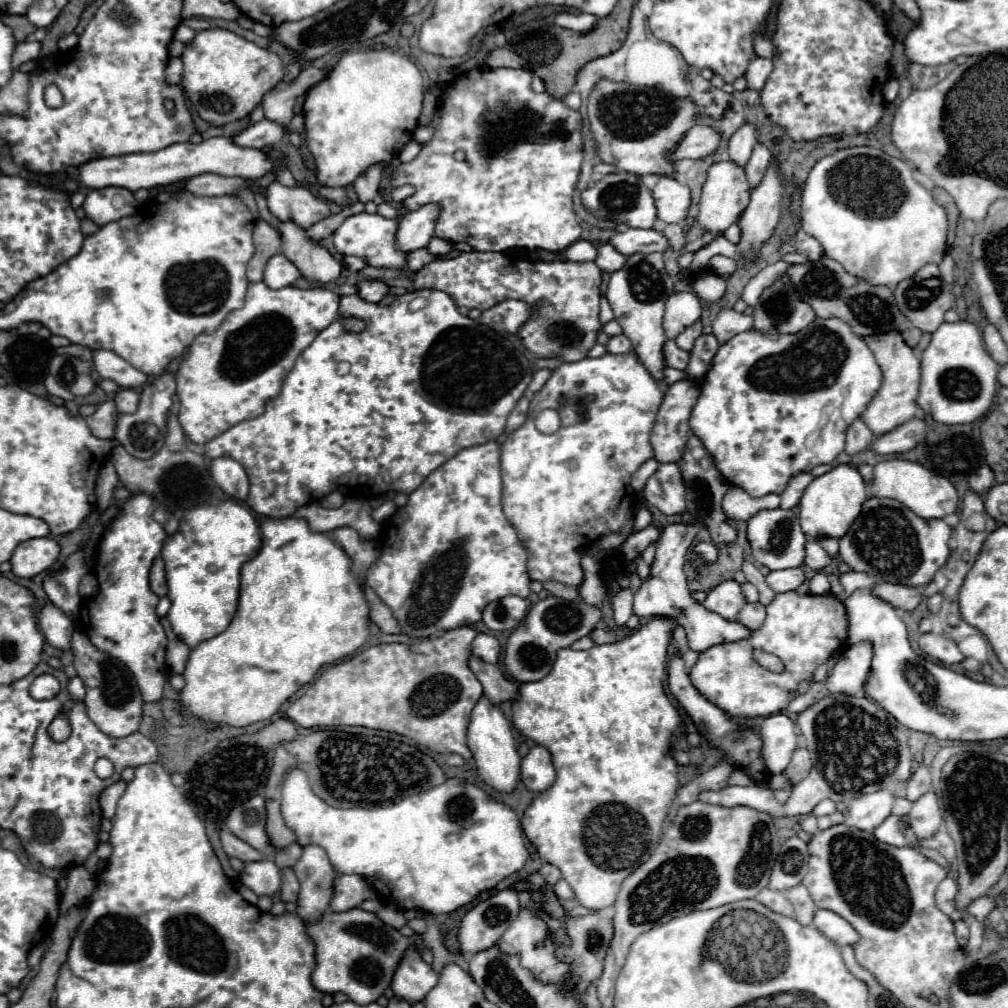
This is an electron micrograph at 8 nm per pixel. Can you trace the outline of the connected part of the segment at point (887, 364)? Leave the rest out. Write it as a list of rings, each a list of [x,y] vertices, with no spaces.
[[[889,330],[877,336],[865,336],[863,342],[873,352],[881,372],[883,372],[883,384],[877,390],[875,398],[869,402],[867,410],[863,412],[863,422],[873,430],[873,434],[885,434],[905,422],[909,422],[917,412],[917,388],[919,388],[919,372],[921,372],[921,360],[917,358],[915,350],[905,342],[899,330]]]

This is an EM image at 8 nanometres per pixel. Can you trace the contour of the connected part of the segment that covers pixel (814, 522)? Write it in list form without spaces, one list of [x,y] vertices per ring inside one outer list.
[[[839,464],[831,468],[827,474],[813,478],[813,482],[805,488],[801,502],[799,502],[799,520],[801,528],[807,536],[821,538],[821,536],[833,536],[841,538],[853,520],[859,516],[863,502],[869,498],[867,484],[859,470],[851,464]]]

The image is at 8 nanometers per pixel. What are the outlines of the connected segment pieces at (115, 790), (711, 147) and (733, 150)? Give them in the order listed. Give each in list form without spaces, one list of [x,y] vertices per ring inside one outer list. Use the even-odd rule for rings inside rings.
[[[119,780],[119,782],[115,782],[115,784],[111,784],[111,786],[107,786],[103,792],[101,792],[101,810],[103,810],[103,816],[105,818],[113,818],[115,816],[115,812],[117,812],[117,802],[119,802],[119,798],[121,798],[121,794],[125,792],[125,782],[123,780]]]
[[[693,126],[683,136],[683,140],[677,144],[677,148],[667,154],[667,158],[671,162],[683,160],[683,158],[705,158],[711,152],[715,152],[719,142],[721,142],[721,136],[713,128],[709,128],[709,126]]]
[[[743,124],[729,140],[729,160],[739,164],[741,168],[745,168],[745,164],[749,162],[753,148],[755,148],[757,140],[755,140],[755,130],[749,124]]]

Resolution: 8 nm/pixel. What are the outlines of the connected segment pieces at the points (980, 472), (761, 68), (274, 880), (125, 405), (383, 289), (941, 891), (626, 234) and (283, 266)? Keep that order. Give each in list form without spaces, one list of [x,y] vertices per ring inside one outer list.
[[[987,464],[979,466],[979,468],[969,476],[969,486],[971,486],[971,490],[975,490],[975,492],[981,494],[981,496],[985,496],[987,490],[989,490],[993,484],[995,484],[995,474],[993,474],[993,470],[991,470]]]
[[[755,58],[747,72],[745,72],[745,78],[747,78],[747,88],[751,90],[763,90],[769,74],[773,70],[773,62],[771,60],[765,60],[765,58]]]
[[[273,860],[245,862],[239,880],[257,896],[273,896],[281,888],[281,870]]]
[[[125,388],[125,390],[119,390],[113,398],[115,406],[119,412],[133,412],[137,410],[137,402],[139,402],[139,394],[131,388]]]
[[[365,280],[365,282],[359,282],[357,288],[359,288],[359,296],[365,302],[381,302],[389,292],[389,286],[381,280]]]
[[[943,880],[941,886],[937,886],[937,908],[943,910],[953,922],[963,918],[963,910],[955,906],[955,896],[957,896],[957,880]]]
[[[627,228],[619,234],[615,234],[609,240],[623,256],[631,254],[653,254],[653,252],[665,252],[669,248],[667,238],[663,232],[657,232],[653,228],[641,230],[641,228]]]
[[[275,254],[265,266],[263,282],[269,288],[285,288],[291,286],[299,276],[301,274],[297,274],[297,268],[283,254]]]

